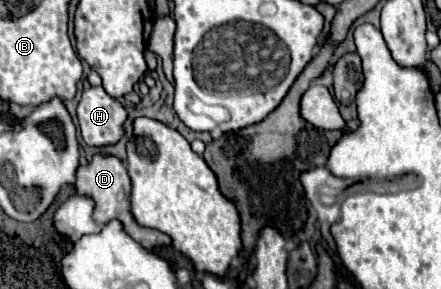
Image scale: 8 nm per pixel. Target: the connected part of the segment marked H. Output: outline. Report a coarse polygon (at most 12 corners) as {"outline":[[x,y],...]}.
{"outline":[[102,86],[76,112],[88,146],[120,140],[126,110]]}

